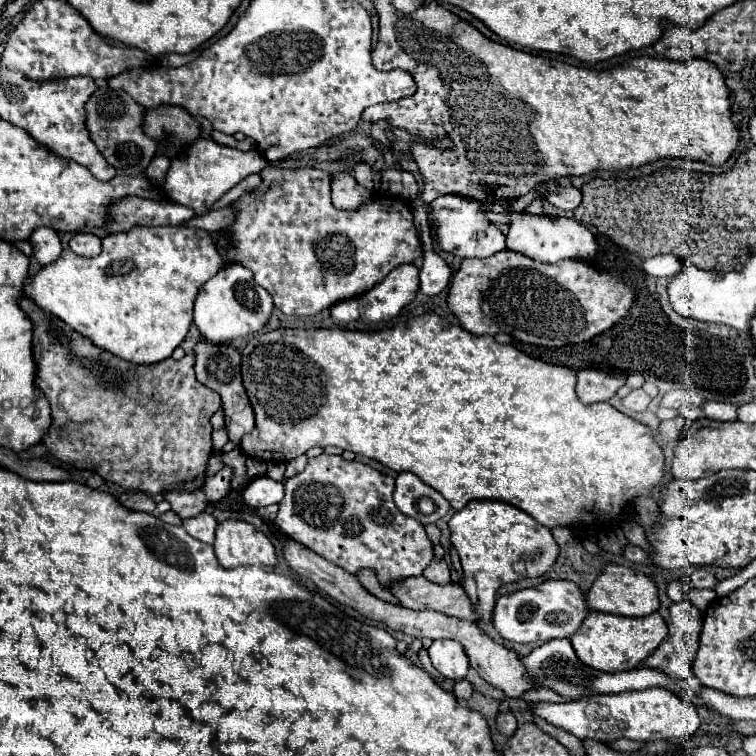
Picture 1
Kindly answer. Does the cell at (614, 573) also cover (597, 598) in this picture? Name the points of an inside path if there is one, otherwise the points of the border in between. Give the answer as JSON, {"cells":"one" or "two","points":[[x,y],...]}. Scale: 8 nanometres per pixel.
{"cells":"one","points":[[598,592]]}

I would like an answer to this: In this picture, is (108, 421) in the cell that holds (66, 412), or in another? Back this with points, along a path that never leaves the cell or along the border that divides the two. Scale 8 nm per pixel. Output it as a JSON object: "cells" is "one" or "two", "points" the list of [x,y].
{"cells":"one","points":[[87,407]]}

